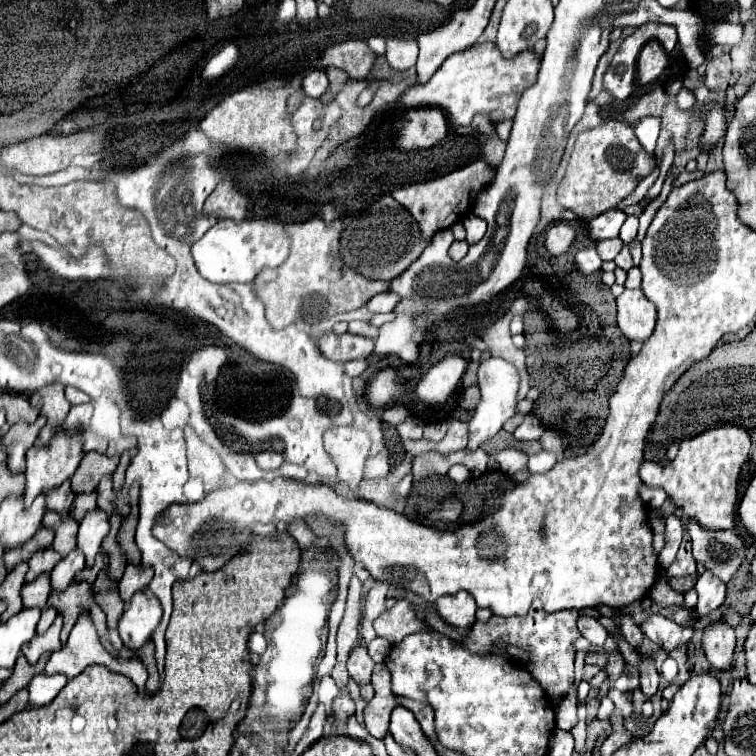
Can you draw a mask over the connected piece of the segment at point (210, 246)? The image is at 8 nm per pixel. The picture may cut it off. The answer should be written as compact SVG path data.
M219 219L199 241L191 245L191 257L207 281L213 283L251 283L263 267L277 267L289 253L289 239L283 233L283 223L273 219L245 219L235 223Z

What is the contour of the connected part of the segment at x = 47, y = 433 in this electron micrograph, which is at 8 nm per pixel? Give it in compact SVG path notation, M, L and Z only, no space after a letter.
M59 383L43 387L41 391L37 391L37 403L41 403L39 415L47 419L45 427L39 433L39 443L47 445L49 439L53 439L59 425L63 425L71 405L63 395L63 385L59 385Z

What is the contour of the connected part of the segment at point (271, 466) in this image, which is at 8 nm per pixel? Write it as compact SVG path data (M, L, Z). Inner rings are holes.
M263 451L263 453L257 453L255 455L255 461L261 469L267 469L267 471L275 471L281 467L283 463L283 455L281 453L275 453L275 451Z

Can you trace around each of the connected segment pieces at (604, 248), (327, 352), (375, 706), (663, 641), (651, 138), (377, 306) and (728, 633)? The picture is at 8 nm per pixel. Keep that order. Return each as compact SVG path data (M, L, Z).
M613 237L613 239L603 239L603 241L597 241L597 253L603 261L609 261L609 259L615 259L615 255L621 251L623 247L623 241L619 237Z
M329 333L319 343L319 349L327 359L341 361L341 363L365 359L373 351L373 347L375 347L373 339L351 335L351 333L343 333L343 335Z
M383 663L375 665L371 683L375 689L375 697L365 707L365 727L373 737L383 739L387 733L389 713L393 711L395 705L399 705L399 701L393 697L389 669L385 669Z
M653 615L653 617L645 619L641 623L641 629L651 641L663 645L665 651L671 651L671 649L691 641L691 635L693 635L693 627L677 625L675 621L661 617L661 615Z
M645 117L639 123L633 125L637 139L645 147L647 155L655 157L655 147L657 147L657 137L659 137L659 119L657 117Z
M379 293L377 297L373 297L371 301L367 301L367 309L373 311L373 313L389 313L393 309L393 305L397 303L397 295L391 295L391 293Z
M719 619L703 629L703 651L707 655L707 661L711 663L711 669L727 669L733 659L733 649L735 631L727 621Z

